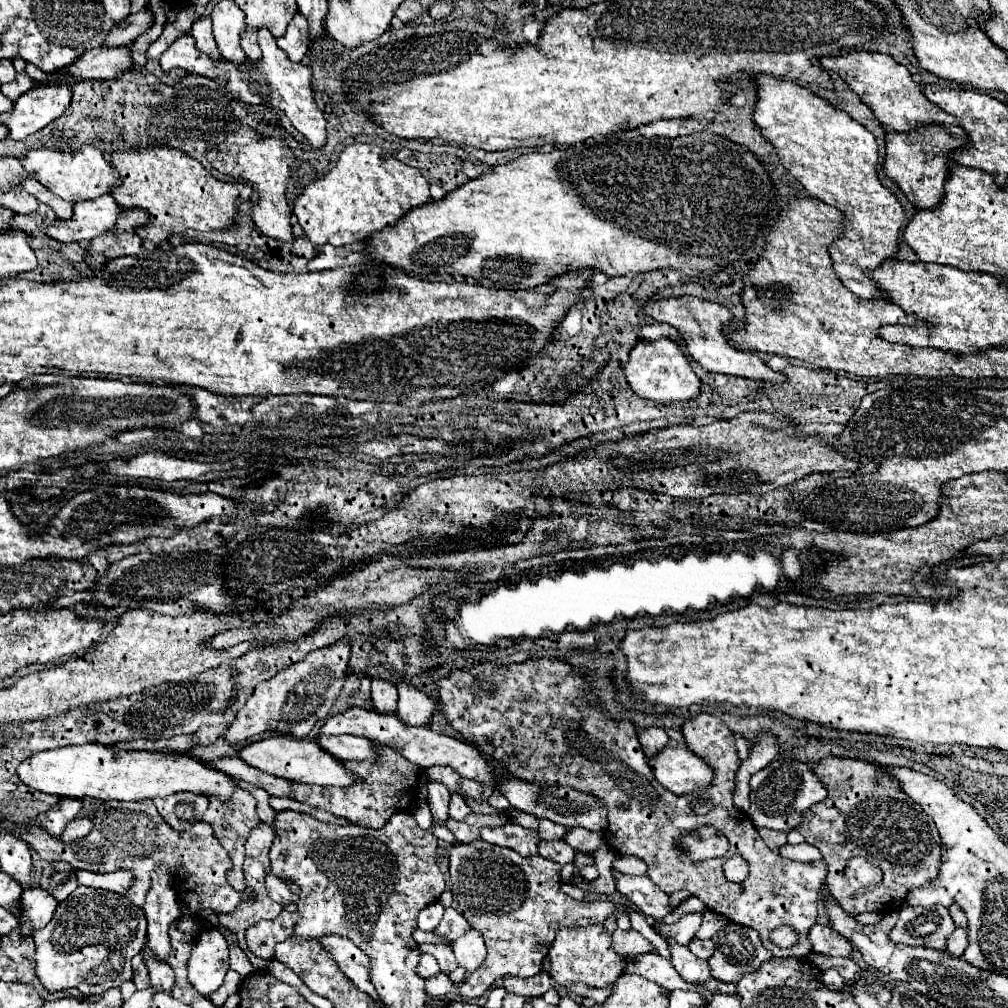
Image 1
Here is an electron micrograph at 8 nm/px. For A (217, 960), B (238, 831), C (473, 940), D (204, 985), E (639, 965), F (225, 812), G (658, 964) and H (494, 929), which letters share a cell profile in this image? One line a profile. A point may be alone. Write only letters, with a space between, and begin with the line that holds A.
A D
B F
C
E G
H

